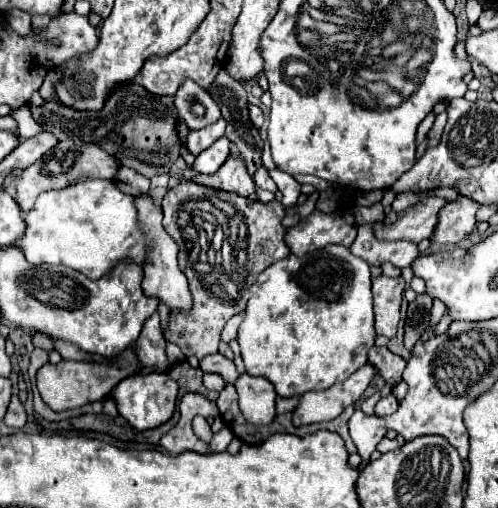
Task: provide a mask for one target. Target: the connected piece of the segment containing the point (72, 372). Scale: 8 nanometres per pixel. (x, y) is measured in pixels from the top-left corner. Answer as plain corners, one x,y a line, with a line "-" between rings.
127,348
123,354
119,354
115,358
113,364
105,366
105,364
95,364
95,362
75,362
75,360
61,360
59,364
47,364
37,372
37,390
43,398
43,402
55,410
71,410
71,408
81,408
89,402
95,400
103,400
111,388
115,388
117,382
121,382
123,378
135,374
139,370
139,362
133,354
131,348

